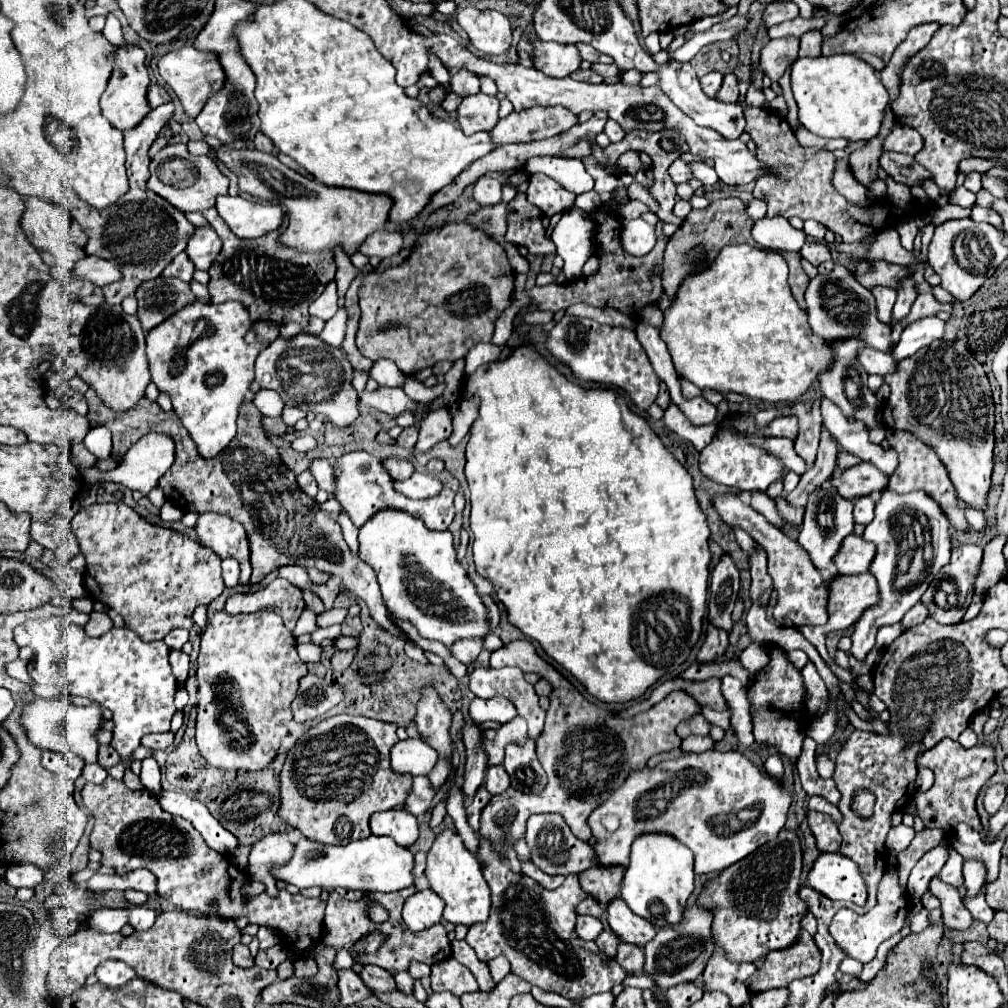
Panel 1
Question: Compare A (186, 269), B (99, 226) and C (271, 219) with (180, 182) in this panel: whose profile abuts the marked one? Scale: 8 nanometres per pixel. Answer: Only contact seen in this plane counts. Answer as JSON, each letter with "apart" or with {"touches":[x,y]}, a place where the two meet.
{"A":"apart","B":{"touches":[160,195]},"C":{"touches":[218,197]}}

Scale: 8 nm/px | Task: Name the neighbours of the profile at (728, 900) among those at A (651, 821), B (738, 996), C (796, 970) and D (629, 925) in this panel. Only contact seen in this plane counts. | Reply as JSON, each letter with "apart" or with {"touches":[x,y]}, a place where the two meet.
{"A":{"touches":[743,857]},"B":{"touches":[734,961]},"C":{"touches":[787,948]},"D":"apart"}

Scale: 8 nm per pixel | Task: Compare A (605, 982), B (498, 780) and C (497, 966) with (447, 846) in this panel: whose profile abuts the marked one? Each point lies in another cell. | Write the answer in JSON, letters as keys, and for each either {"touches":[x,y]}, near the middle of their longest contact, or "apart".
{"A":{"touches":[489,889]},"B":"apart","C":"apart"}

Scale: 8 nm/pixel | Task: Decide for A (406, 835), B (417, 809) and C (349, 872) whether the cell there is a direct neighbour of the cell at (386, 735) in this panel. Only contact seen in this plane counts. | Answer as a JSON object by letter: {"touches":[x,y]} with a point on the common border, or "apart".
{"A":{"touches":[375,812]},"B":{"touches":[410,789]},"C":{"touches":[335,844]}}

